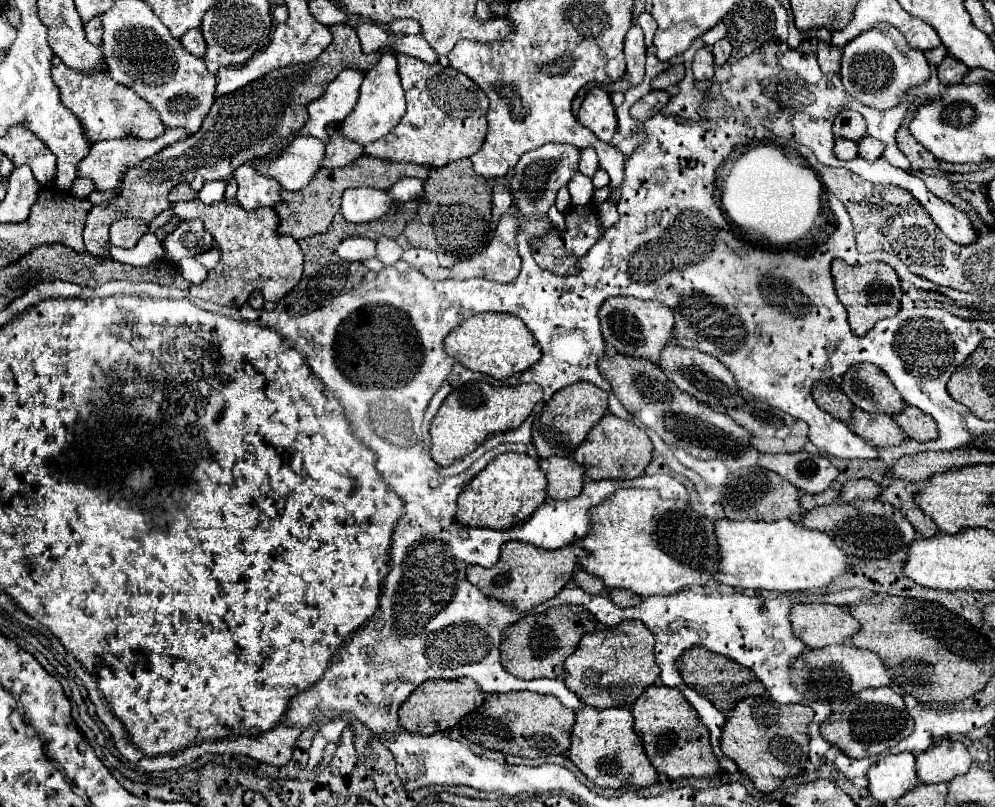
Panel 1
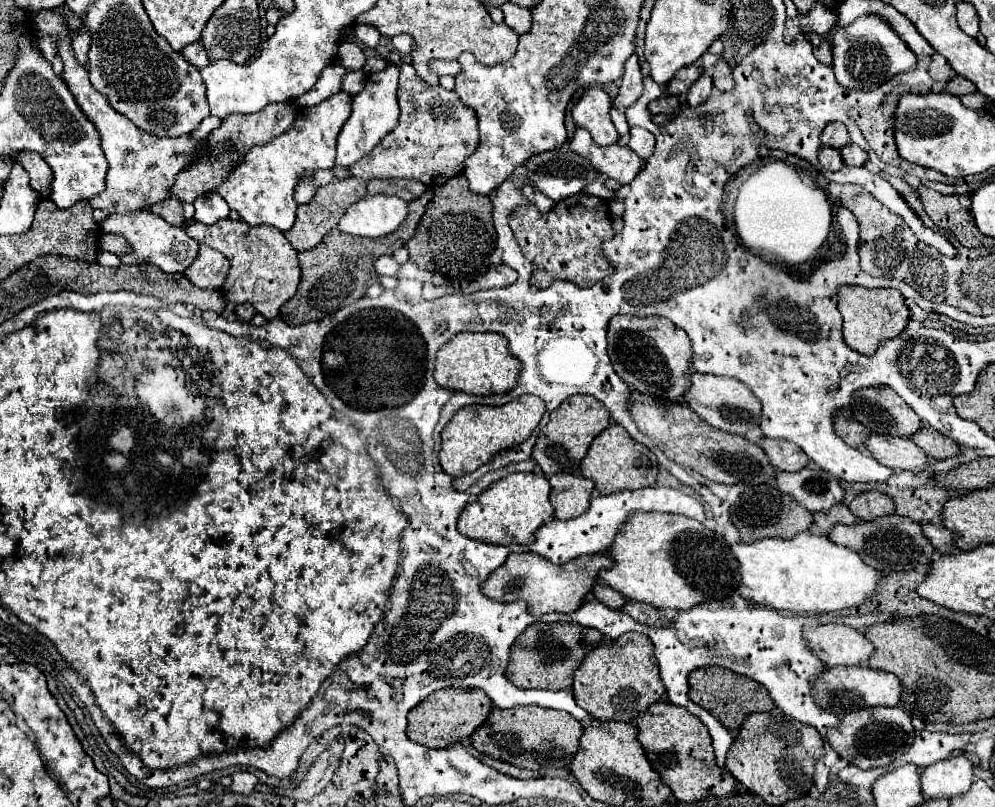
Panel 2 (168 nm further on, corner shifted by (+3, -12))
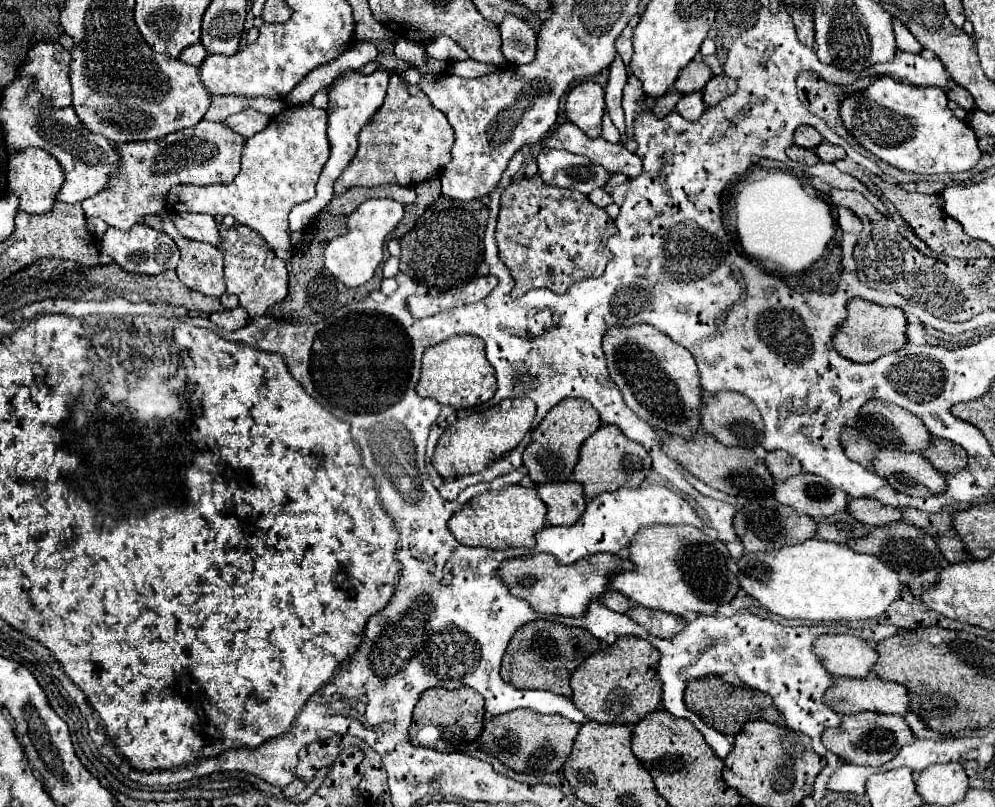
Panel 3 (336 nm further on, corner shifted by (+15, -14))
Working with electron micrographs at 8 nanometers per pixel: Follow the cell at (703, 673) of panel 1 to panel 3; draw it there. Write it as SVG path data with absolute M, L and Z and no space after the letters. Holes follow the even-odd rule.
M702 676L690 680L686 686L686 706L696 712L700 718L714 718L726 724L726 736L736 736L744 722L748 720L768 720L776 722L780 712L774 708L772 698L768 694L748 688L748 686L732 686L718 676Z

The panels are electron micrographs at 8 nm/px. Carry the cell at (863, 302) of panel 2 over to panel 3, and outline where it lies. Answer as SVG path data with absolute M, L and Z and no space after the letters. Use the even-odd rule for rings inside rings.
M852 298L848 302L848 318L832 336L834 348L854 362L872 362L884 354L890 354L906 344L906 318L900 308L880 306L874 302L866 302L862 298Z

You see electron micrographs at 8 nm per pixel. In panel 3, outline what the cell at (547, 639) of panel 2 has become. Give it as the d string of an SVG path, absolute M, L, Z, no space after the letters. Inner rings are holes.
M534 620L524 624L512 636L506 654L502 658L502 678L504 682L520 688L520 690L550 690L554 694L570 696L570 676L580 666L584 658L600 648L600 640L594 638L584 628L554 624L550 620Z

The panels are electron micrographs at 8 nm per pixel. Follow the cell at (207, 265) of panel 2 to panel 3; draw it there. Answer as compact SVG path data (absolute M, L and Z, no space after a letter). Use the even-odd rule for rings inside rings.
M168 212L160 214L164 220L164 232L172 236L182 258L176 266L178 278L196 292L206 296L222 296L224 288L224 274L222 274L222 252L216 246L208 246L202 242L186 240L168 218Z

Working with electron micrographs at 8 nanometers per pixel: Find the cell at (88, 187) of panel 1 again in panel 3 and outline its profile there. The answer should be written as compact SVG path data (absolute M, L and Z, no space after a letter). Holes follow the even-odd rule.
M198 122L192 128L178 130L164 136L160 142L116 142L120 154L120 170L112 174L108 186L82 202L86 216L98 216L108 226L130 230L146 214L160 214L166 210L164 194L174 184L228 184L240 170L240 156L244 138L232 132L222 122ZM160 154L160 166L158 166Z

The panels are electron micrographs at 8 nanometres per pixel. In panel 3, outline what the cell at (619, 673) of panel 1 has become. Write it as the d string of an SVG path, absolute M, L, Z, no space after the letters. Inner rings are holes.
M622 636L612 648L590 654L572 674L572 702L588 718L600 724L636 724L662 700L662 684L656 676L658 652L648 640Z

